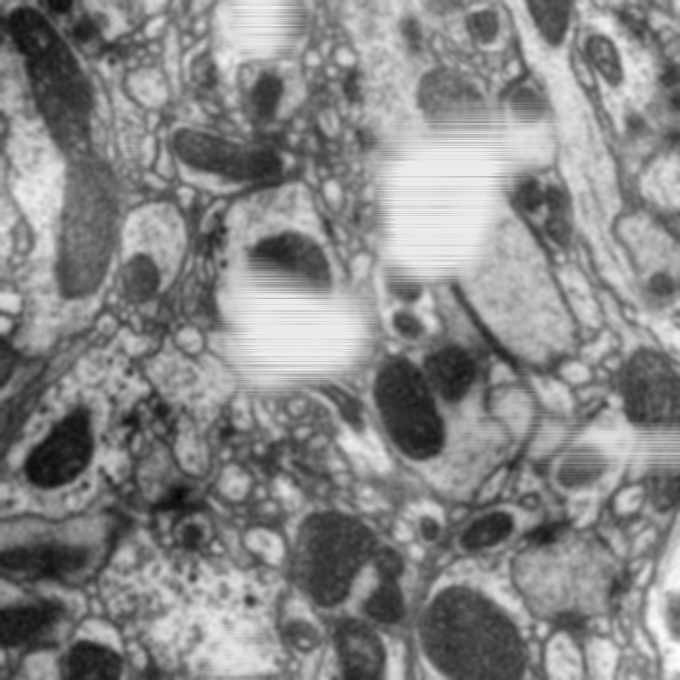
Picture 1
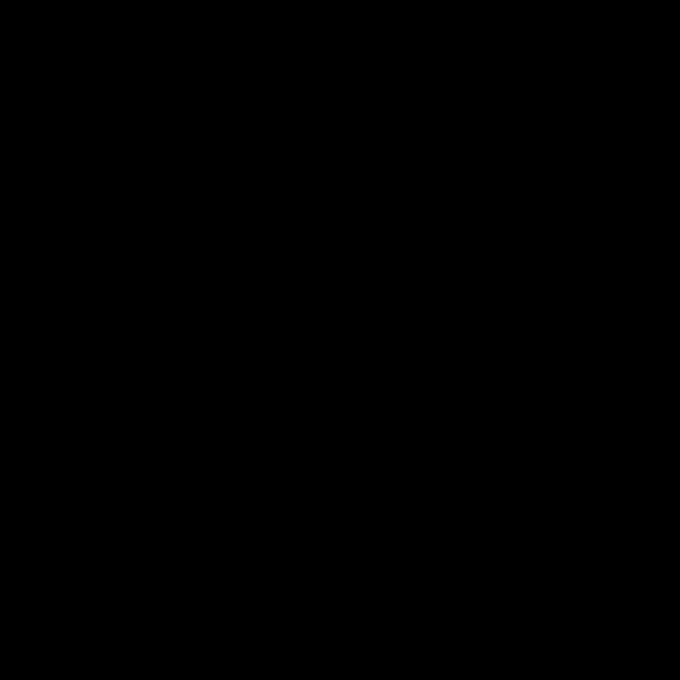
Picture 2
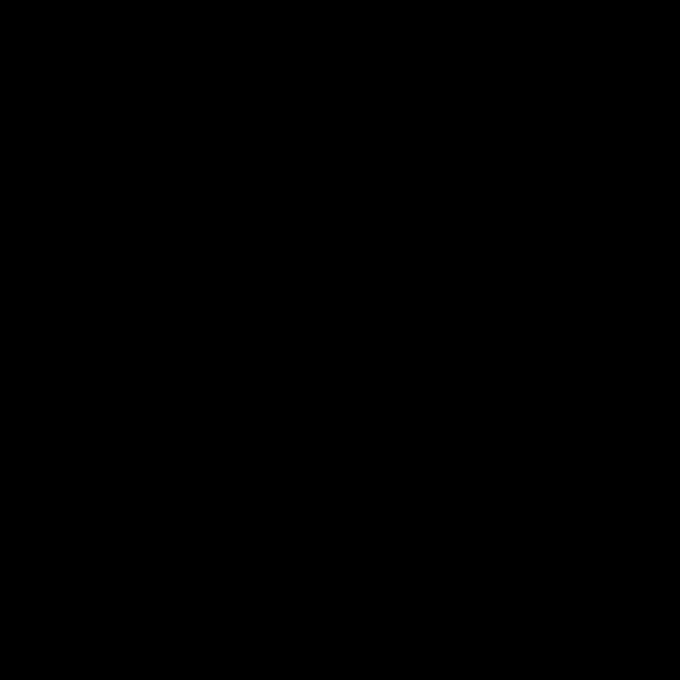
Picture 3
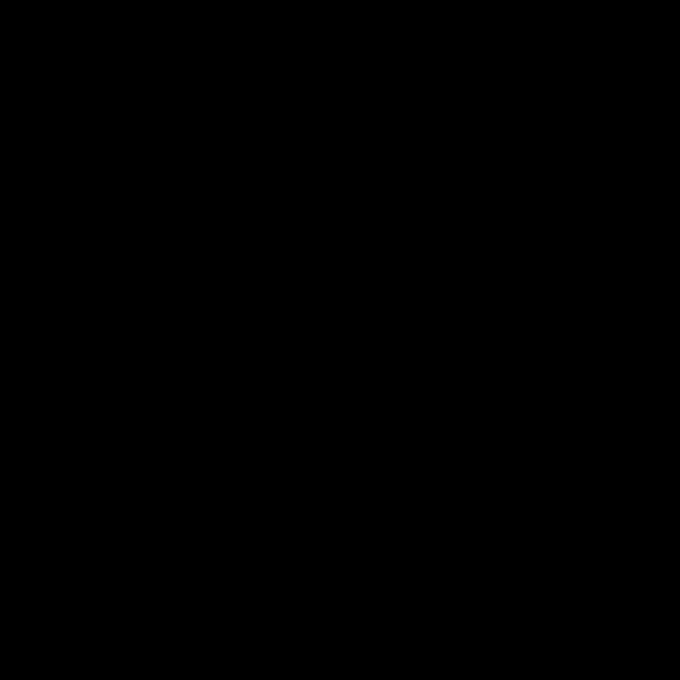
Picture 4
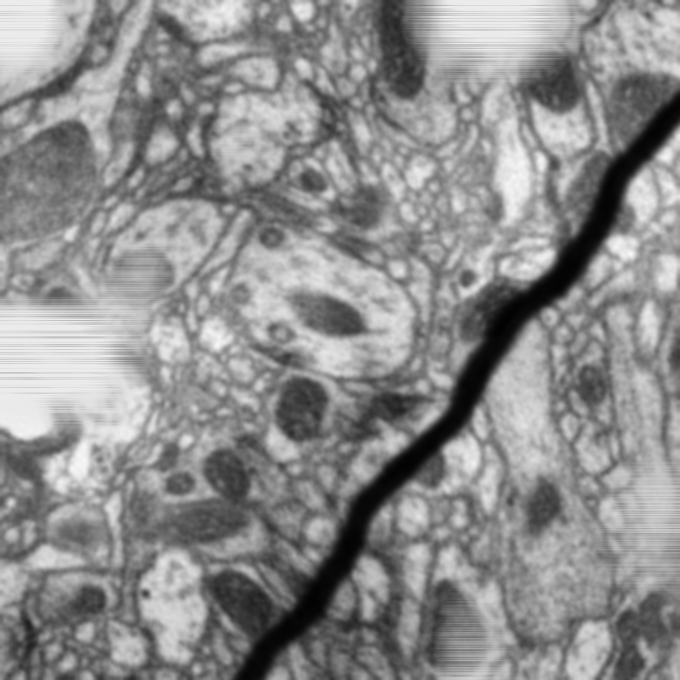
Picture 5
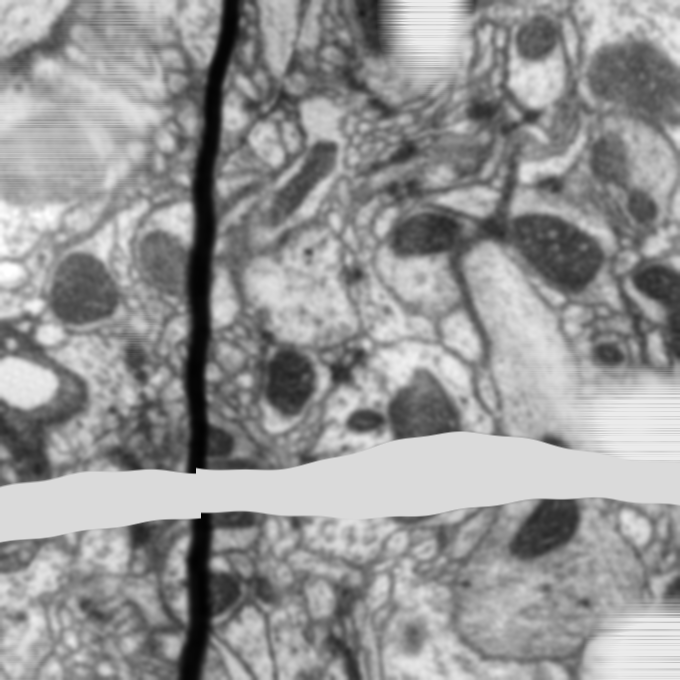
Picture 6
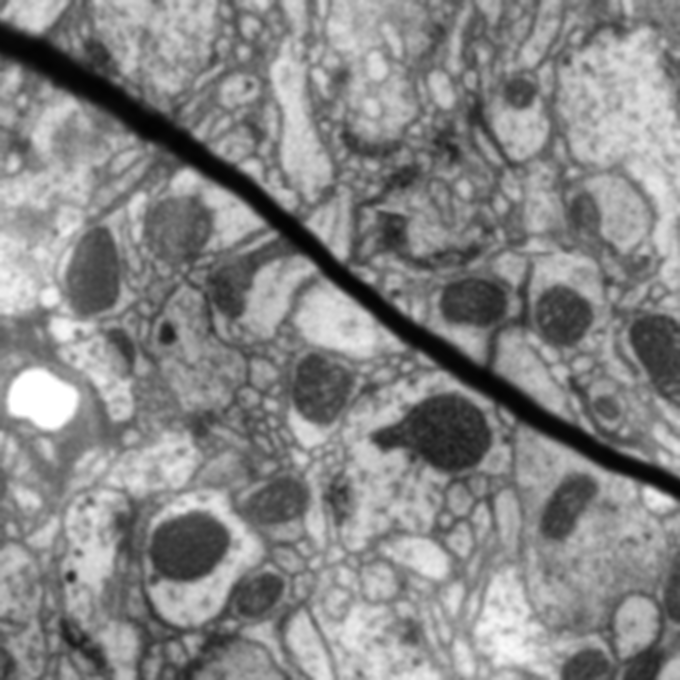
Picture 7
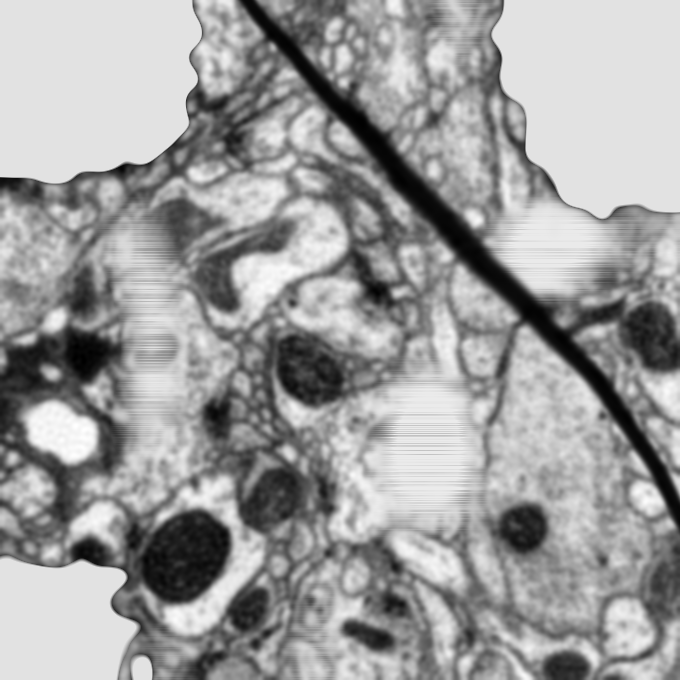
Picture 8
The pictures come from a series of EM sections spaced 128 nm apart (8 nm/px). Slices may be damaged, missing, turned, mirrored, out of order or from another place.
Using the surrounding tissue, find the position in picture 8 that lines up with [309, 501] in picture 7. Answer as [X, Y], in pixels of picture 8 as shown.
[298, 499]

